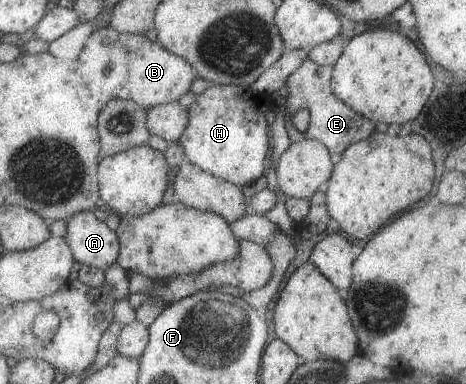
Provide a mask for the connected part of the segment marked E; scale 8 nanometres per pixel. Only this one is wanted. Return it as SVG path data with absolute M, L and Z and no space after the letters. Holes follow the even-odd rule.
M309 58L295 74L288 78L289 96L285 110L285 128L293 144L305 139L319 139L325 143L325 146L329 147L333 154L343 154L349 146L364 141L375 132L375 122L370 118L365 118L365 115L359 114L356 110L353 110L353 107L337 98L332 87L333 75L334 66L320 65ZM301 108L307 108L311 114L309 127L304 132L298 130L297 126L293 124L293 116Z

